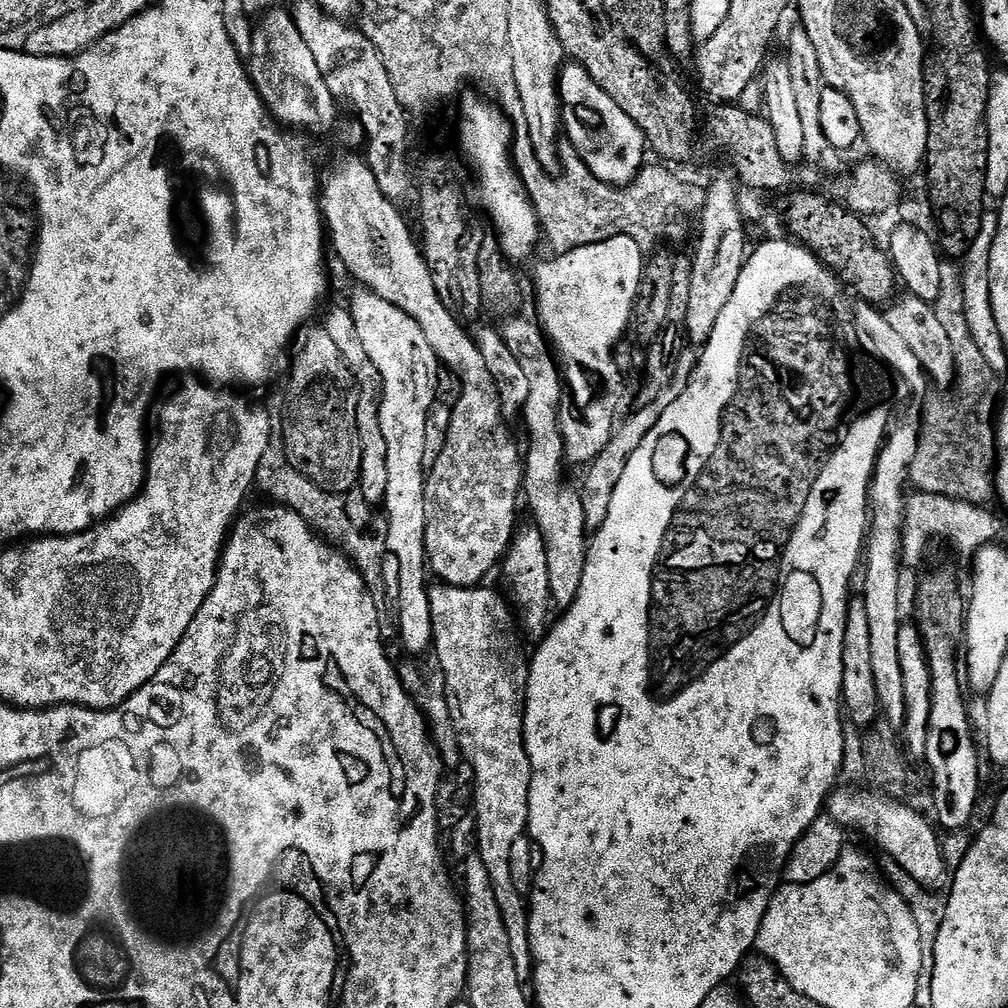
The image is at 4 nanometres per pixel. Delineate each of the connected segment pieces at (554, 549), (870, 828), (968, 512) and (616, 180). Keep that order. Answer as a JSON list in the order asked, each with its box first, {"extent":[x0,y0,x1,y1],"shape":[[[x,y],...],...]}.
[{"extent":[499,318,590,610],"shape":[[[508,318],[503,321],[504,328],[499,329],[500,336],[510,348],[510,354],[518,358],[526,378],[530,381],[530,398],[526,398],[526,406],[522,413],[524,428],[528,431],[528,452],[526,448],[526,459],[524,465],[524,483],[522,485],[522,496],[532,507],[532,516],[536,519],[535,527],[545,542],[547,569],[549,571],[549,594],[551,603],[560,610],[567,610],[578,598],[578,590],[582,586],[582,574],[586,570],[586,558],[588,557],[588,546],[590,543],[590,531],[586,526],[586,517],[583,514],[581,493],[576,488],[567,488],[564,485],[564,440],[560,432],[560,390],[562,392],[562,372],[558,367],[557,357],[550,347],[548,337],[544,335],[543,327],[539,323],[531,324],[528,320],[521,318]]]},{"extent":[827,787,946,890],"shape":[[[855,787],[845,788],[845,792],[836,790],[828,797],[827,815],[834,817],[844,829],[857,828],[862,835],[869,836],[885,852],[885,857],[889,861],[906,870],[907,874],[925,888],[932,890],[938,886],[935,884],[943,882],[946,867],[940,849],[941,837],[936,836],[937,829],[929,817],[928,821],[922,813],[907,808],[899,799],[881,796],[872,790],[855,792],[857,790]]]},{"extent":[900,491,1000,569],"shape":[[[913,491],[907,497],[904,528],[901,530],[900,555],[905,569],[916,568],[928,552],[928,543],[935,536],[945,536],[948,544],[960,556],[975,557],[981,548],[989,547],[1000,532],[1000,520],[987,507],[952,500],[942,494]]]},{"extent":[558,62,646,186],"shape":[[[575,62],[565,63],[560,69],[558,91],[563,131],[580,152],[590,174],[605,186],[628,184],[631,180],[633,183],[646,164],[646,141],[630,114],[626,114],[626,110],[622,110],[622,106],[586,74],[584,67]]]}]

